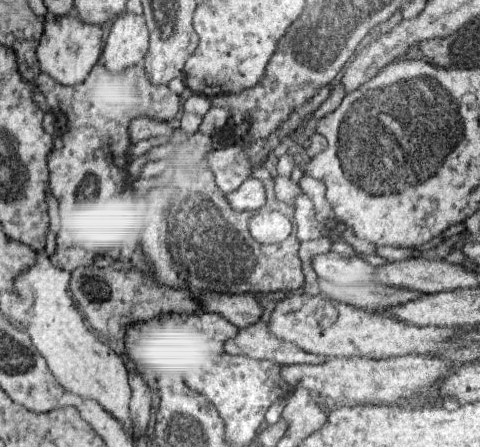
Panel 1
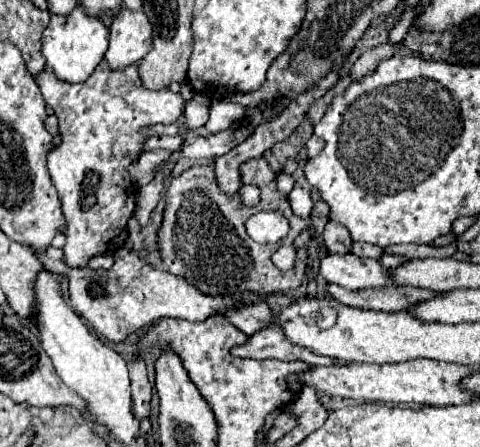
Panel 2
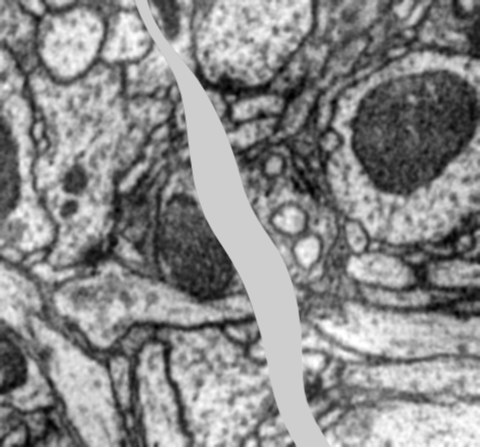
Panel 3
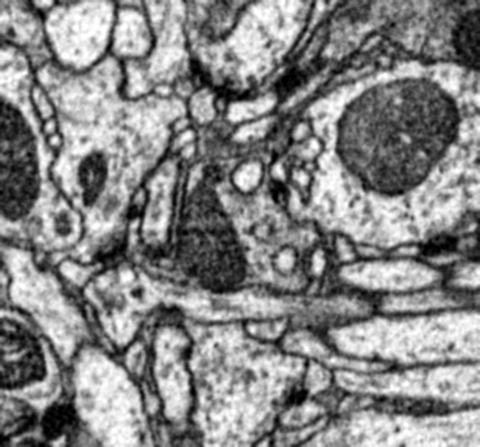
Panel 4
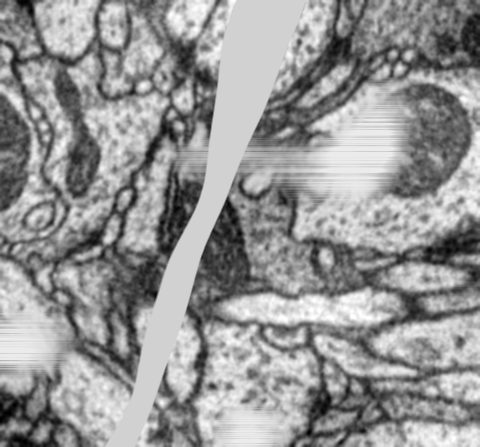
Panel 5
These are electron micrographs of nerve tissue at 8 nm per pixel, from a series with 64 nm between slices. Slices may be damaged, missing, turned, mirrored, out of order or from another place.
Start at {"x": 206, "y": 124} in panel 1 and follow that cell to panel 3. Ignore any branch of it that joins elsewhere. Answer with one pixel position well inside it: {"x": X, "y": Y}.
{"x": 265, "y": 104}

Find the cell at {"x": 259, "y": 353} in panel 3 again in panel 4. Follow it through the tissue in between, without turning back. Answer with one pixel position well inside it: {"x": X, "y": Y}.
{"x": 304, "y": 342}

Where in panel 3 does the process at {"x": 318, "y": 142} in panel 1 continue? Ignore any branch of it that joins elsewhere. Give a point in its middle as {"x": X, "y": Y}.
{"x": 328, "y": 143}

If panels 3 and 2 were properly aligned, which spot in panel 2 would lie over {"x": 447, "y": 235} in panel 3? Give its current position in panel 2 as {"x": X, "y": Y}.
{"x": 444, "y": 236}

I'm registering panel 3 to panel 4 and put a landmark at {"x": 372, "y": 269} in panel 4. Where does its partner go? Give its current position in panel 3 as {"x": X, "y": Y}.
{"x": 382, "y": 266}

